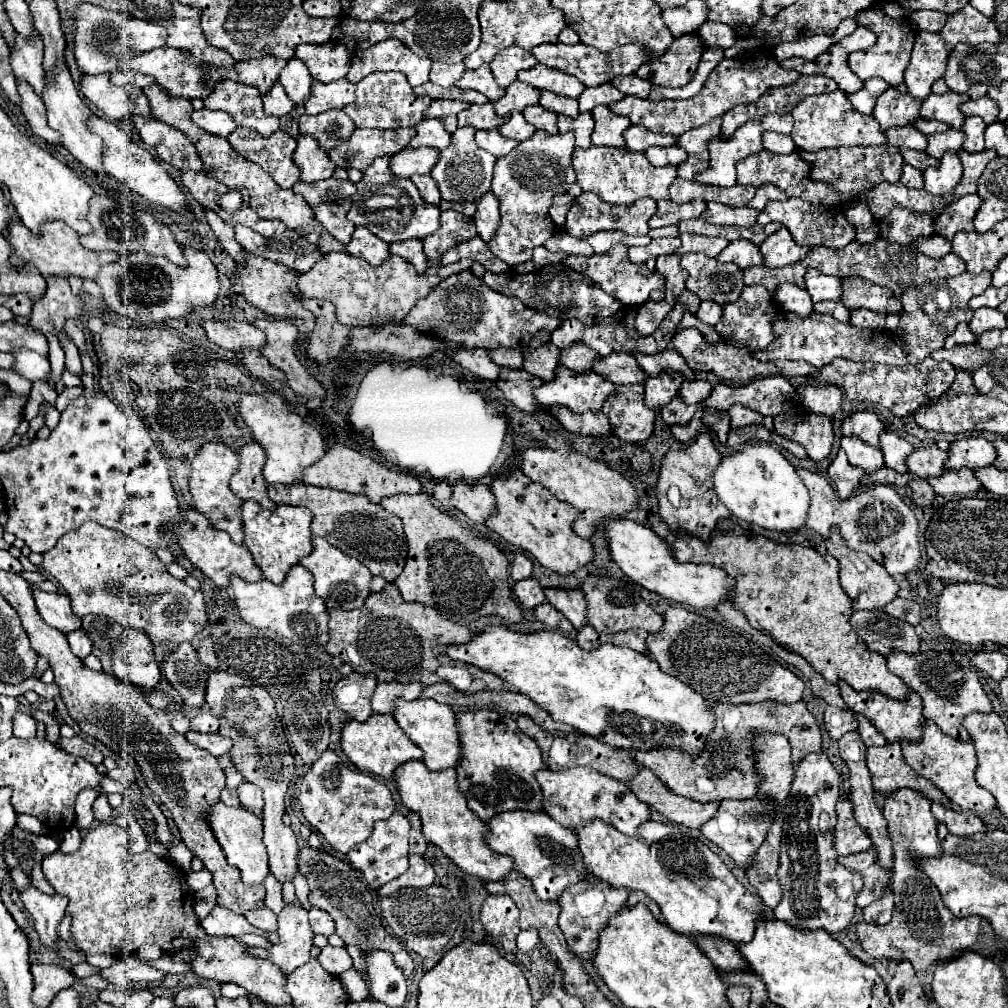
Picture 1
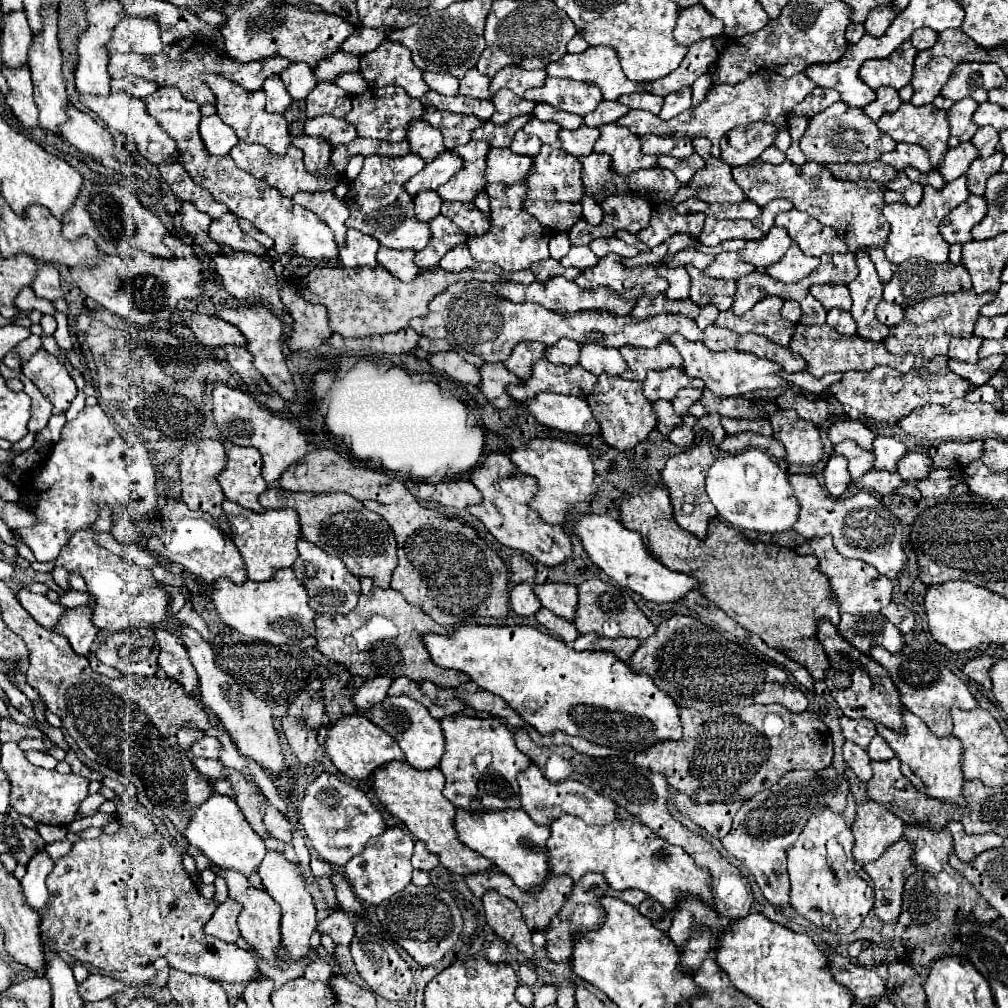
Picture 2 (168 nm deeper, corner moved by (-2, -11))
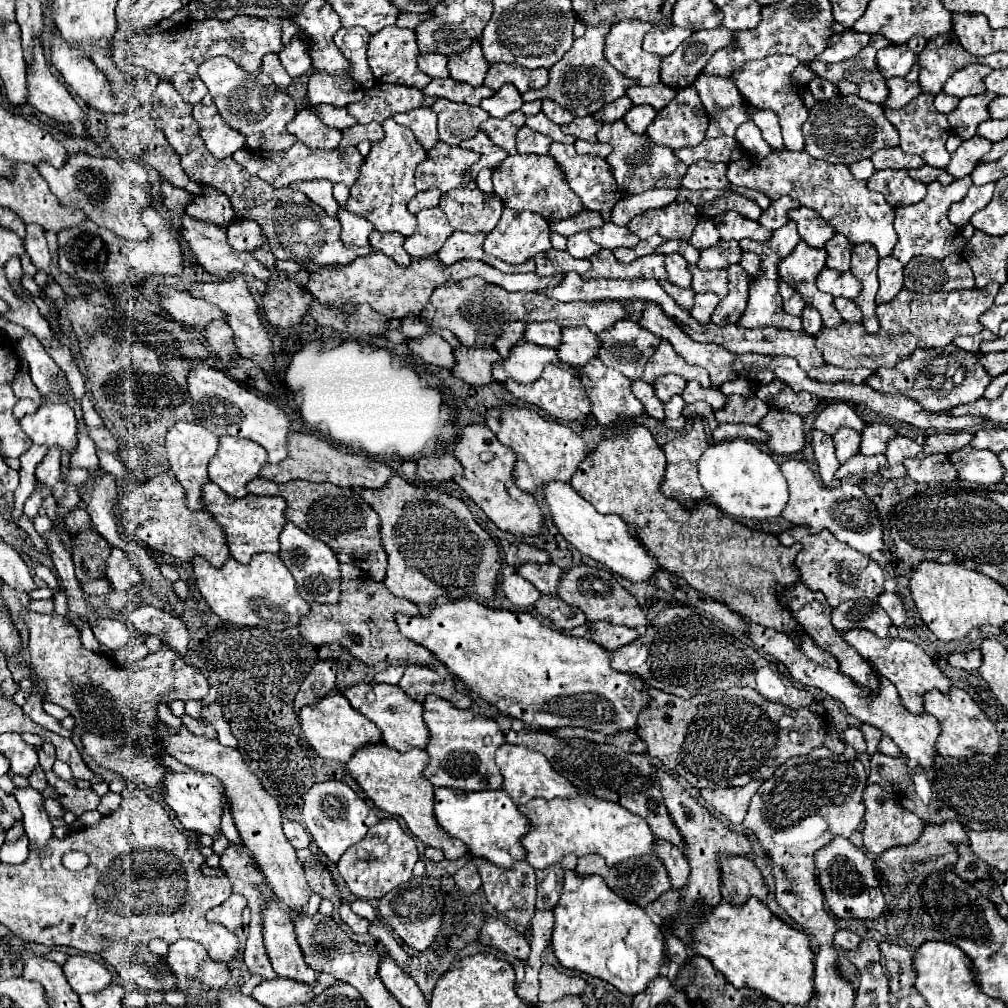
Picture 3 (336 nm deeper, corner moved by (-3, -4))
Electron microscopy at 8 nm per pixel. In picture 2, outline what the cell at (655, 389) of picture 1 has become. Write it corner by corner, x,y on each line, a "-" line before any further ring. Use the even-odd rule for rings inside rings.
669,367
665,371
647,371
647,379
643,381
643,395
651,403
659,401
659,399
671,401
675,391
683,389
683,387
703,389
705,383
701,383
701,379
685,375
681,367

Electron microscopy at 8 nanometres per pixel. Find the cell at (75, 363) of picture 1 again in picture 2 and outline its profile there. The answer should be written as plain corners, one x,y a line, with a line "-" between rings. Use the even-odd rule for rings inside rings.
23,287
21,291
23,291
23,293
15,297
15,305
17,305
19,309
23,309
23,311
37,310
41,311
41,313
51,313
51,315
55,313
55,307
51,305
51,301
37,297
31,287

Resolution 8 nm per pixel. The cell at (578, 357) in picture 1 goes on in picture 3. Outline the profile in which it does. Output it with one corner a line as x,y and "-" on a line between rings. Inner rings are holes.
542,322
542,324
528,324
526,326
526,340
538,346
558,348
562,344
562,328
554,322

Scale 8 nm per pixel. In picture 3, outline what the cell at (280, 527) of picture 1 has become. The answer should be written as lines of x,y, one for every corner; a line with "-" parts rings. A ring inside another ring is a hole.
208,482
202,492
204,492
206,510
214,516
218,524
222,524
226,532
230,554
234,560
238,560
240,564
248,564
250,558
260,552
278,554
278,548
280,548
278,536
288,522
284,516
286,500
278,496
270,498
270,496
254,496
254,494
248,494
246,498
232,498
222,488
218,488
214,482

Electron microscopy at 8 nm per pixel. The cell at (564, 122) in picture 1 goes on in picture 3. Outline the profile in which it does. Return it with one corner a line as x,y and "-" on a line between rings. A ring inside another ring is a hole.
586,116
586,118
576,118
572,124
566,124
562,126
562,130
570,136
574,136
576,140
588,140
588,142
596,142
596,132
600,130
600,122
592,120
592,116

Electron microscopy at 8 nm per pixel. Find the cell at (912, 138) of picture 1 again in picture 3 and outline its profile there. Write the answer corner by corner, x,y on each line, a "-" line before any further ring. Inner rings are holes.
894,146
894,148
886,148
886,150
878,150
874,156
872,156
872,162
878,170
884,170
884,168
920,168
924,166
924,160
920,156
912,156
912,154
906,154
902,152
900,146

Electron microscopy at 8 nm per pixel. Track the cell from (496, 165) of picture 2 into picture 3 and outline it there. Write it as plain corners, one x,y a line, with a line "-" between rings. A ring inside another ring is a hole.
514,154
502,160
498,168
492,170
492,182
494,192
502,198
504,206
514,210
530,210
540,214
544,220
568,220
570,216
576,216
582,210
580,198
570,192
564,174
558,170
558,164
550,156
522,156

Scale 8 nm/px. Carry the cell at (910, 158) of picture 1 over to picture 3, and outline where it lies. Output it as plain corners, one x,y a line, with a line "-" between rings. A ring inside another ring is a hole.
922,166
922,168
918,168
918,170
910,170
910,176
912,176
914,180
920,180
920,182
924,182
924,184
930,184
930,182
934,182
934,180
938,178
938,174
940,174
940,170
936,170
936,168
930,168
930,166

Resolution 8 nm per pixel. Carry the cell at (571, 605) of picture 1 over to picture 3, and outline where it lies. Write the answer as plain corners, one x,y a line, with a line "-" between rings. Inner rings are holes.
524,564
516,568
516,572
528,582
532,582
540,594
550,594
550,596
558,594
558,584
564,576
564,570
558,568
556,564

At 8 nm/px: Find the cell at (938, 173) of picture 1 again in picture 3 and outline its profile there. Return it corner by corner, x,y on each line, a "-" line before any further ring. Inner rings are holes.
970,176
954,180
948,186
942,186
938,182
930,182
928,194
924,200
920,200
918,204
910,204
910,206
898,206
896,220
894,220
898,244
894,246
892,256
896,260
900,260
902,264
908,264
914,256
930,256
930,258
942,260
950,254
960,254
964,250
966,242
960,236
960,230
948,222
948,208
950,208
950,204
960,202
966,196
970,184
972,184

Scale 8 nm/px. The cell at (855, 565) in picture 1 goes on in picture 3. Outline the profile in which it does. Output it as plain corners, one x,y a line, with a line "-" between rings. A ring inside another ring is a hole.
794,526
792,530
778,534
778,540
784,546
792,546
796,542
802,544
800,554
796,556
796,568
800,570
802,582
814,592
820,590
832,608
836,608
846,600
858,600
858,598
878,600
878,596
884,592
886,578
882,568
872,558
838,542
832,532
822,530
818,534
812,534
806,526

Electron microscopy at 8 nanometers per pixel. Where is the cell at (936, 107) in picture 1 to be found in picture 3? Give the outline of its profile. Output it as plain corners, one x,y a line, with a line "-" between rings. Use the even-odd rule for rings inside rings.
984,92
980,96
966,96
960,100
954,112
948,114
948,124
954,134
958,134
962,140
970,140
976,134
976,128
980,122
988,120
988,104
994,98
992,92

